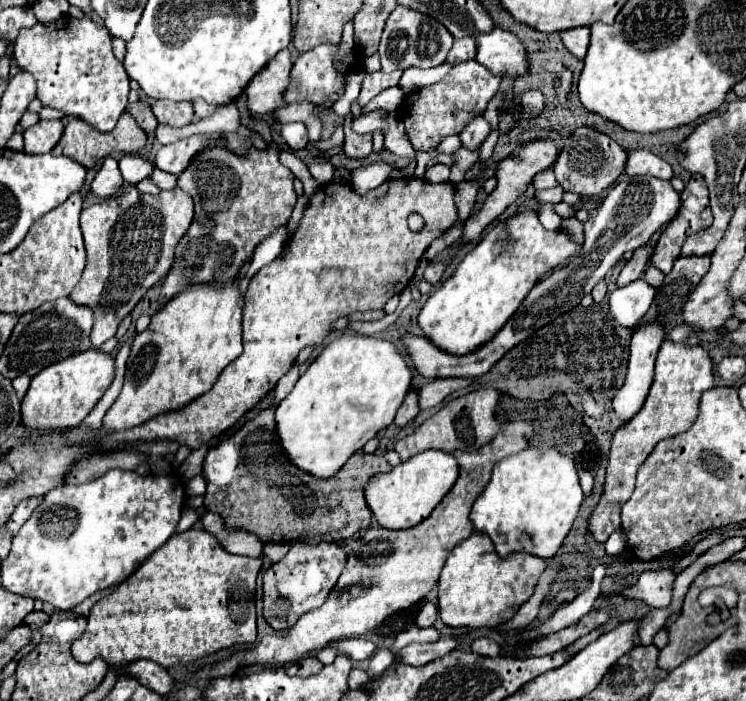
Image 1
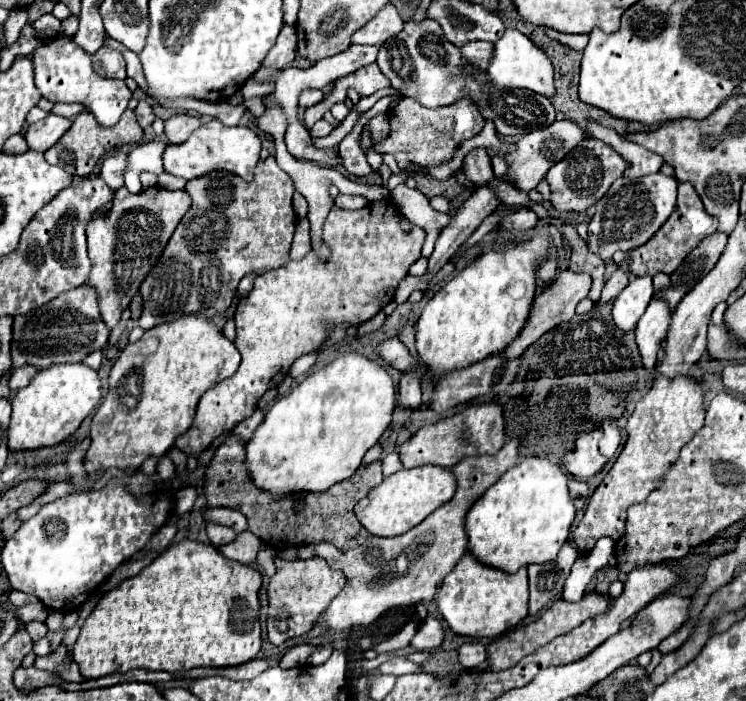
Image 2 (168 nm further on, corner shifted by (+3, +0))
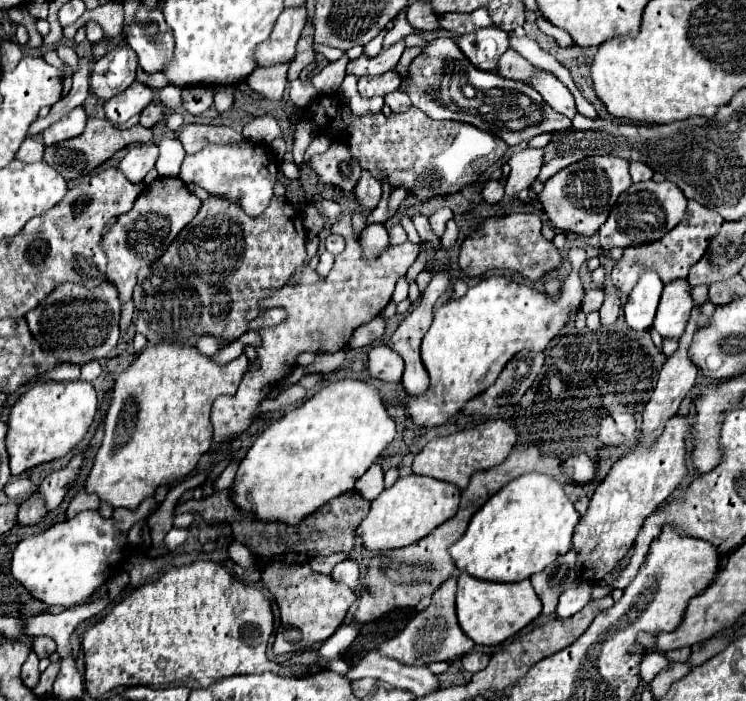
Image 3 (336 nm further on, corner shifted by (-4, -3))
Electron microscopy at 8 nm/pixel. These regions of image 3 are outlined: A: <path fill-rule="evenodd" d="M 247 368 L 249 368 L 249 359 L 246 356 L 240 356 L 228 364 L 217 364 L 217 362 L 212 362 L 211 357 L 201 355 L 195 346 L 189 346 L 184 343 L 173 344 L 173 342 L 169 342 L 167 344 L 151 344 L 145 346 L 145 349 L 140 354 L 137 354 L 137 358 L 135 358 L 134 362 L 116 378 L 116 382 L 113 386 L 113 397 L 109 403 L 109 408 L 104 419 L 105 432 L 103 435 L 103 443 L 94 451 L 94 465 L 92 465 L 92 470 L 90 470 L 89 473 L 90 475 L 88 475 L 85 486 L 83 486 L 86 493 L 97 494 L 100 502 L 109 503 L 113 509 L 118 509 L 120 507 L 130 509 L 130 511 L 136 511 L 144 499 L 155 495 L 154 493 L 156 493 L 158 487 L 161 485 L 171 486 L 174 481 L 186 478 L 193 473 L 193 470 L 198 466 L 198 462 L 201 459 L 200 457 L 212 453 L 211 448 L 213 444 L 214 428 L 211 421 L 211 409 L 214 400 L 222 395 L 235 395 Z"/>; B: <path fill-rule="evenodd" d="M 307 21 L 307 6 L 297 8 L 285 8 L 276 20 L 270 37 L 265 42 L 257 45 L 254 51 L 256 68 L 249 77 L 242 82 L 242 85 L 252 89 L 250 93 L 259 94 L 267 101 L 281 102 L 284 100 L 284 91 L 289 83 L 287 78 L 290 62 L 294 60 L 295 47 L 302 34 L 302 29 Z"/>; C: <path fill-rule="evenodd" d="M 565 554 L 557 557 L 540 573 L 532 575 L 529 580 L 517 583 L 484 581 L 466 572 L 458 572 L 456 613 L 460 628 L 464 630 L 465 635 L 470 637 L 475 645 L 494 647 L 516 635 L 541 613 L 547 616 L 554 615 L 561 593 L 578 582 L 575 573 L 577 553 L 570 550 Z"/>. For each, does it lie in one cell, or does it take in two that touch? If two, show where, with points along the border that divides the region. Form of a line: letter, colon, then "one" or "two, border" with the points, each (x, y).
A: one
B: two, border (288, 64), (283, 61), (277, 64), (261, 65), (257, 68)
C: two, border (529, 580), (533, 591), (542, 603), (542, 612)

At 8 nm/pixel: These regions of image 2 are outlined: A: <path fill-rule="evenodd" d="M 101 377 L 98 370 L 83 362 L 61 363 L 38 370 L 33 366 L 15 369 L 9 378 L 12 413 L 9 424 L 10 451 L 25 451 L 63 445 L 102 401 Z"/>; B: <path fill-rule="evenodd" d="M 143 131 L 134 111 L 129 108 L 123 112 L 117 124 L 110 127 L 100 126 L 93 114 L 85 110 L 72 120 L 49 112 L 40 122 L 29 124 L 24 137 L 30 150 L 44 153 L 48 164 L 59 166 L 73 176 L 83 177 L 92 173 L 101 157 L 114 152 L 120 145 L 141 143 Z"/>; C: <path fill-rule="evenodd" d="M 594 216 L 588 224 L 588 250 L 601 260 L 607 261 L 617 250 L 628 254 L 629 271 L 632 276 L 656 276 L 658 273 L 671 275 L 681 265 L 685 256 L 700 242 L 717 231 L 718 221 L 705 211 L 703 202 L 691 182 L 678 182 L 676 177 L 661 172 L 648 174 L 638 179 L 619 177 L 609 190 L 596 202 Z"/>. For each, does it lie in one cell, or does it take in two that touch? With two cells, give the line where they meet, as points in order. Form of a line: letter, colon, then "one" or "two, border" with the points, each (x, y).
A: two, border (38, 371), (27, 385), (12, 393)
B: two, border (72, 120), (62, 135), (43, 152)
C: two, border (678, 182), (676, 205), (666, 222), (648, 240), (642, 245), (635, 247), (628, 254)

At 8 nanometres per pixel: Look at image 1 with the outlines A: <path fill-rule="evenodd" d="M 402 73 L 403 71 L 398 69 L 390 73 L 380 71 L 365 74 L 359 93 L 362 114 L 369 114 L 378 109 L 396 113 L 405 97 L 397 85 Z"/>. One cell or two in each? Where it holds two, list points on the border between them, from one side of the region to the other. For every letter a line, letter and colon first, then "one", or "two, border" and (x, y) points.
A: two, border (397, 85), (383, 89), (362, 107)

